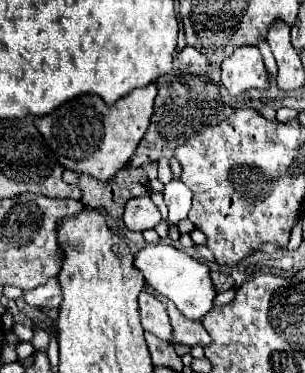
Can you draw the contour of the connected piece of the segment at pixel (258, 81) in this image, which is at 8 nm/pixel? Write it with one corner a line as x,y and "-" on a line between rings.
237,48
221,64
221,84
231,96
243,94
247,90
267,90
269,76
259,54
259,48

